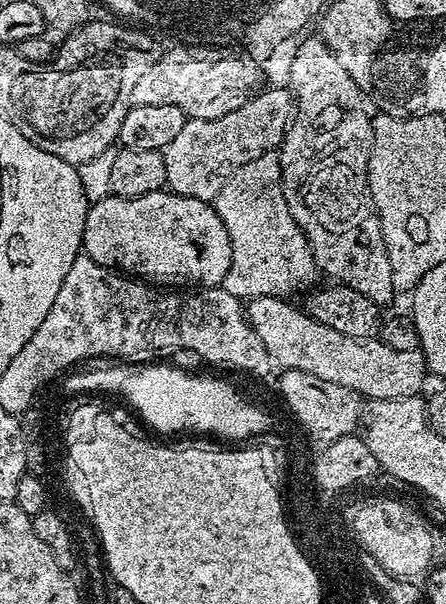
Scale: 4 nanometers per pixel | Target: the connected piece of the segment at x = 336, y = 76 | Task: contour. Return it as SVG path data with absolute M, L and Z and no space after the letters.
M319 37L301 41L300 48L292 55L286 83L292 92L294 114L288 132L280 142L278 156L289 213L308 239L315 266L332 278L329 280L350 289L358 289L362 297L370 297L370 301L387 305L392 298L397 298L398 292L392 280L382 225L376 212L374 197L370 193L368 158L372 152L373 116L370 113L368 115L370 107L365 95L360 91L354 77L350 77L350 73L342 69L338 57L334 57L332 50Z

